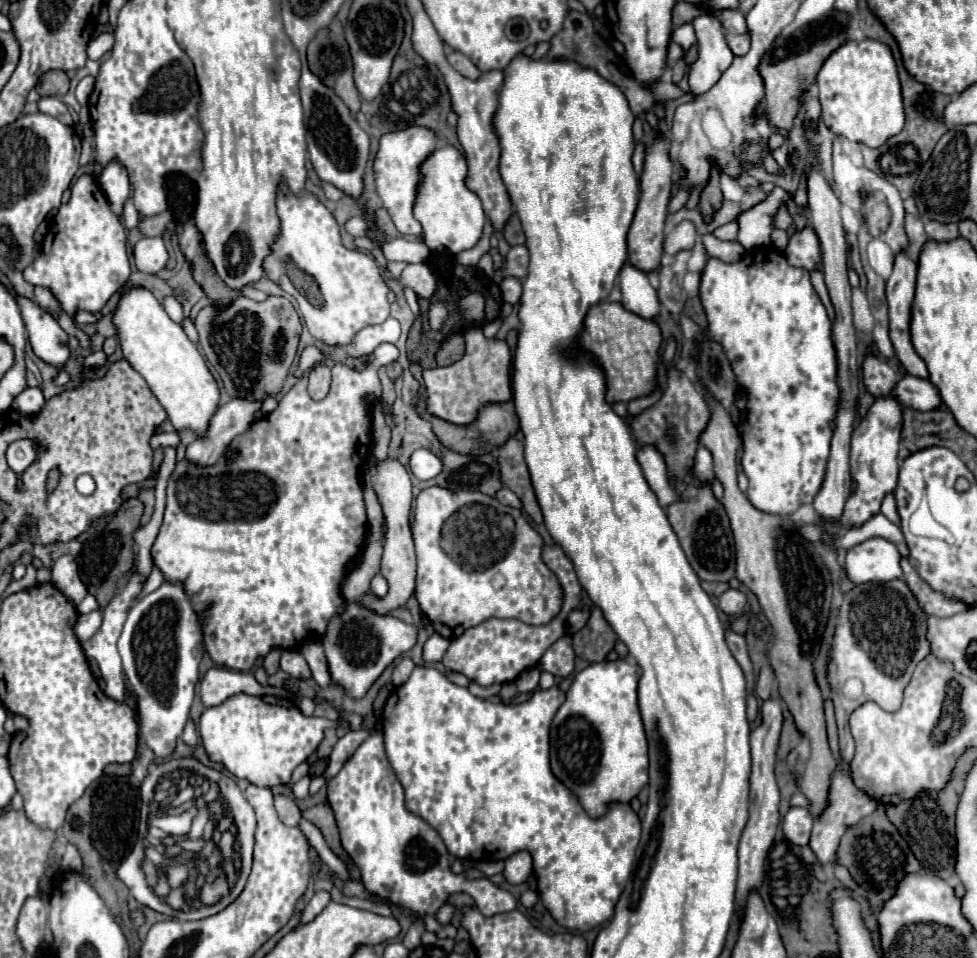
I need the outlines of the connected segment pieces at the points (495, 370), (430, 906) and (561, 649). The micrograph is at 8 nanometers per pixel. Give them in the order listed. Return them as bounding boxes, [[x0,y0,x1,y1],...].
[[422,327,512,425],[328,731,516,917],[540,635,574,677]]

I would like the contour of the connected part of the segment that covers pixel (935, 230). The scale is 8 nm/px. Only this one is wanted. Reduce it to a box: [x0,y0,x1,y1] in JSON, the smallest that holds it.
[926,221,958,241]

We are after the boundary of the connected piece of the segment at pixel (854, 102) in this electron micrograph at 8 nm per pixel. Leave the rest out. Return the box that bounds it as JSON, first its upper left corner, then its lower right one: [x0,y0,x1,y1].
[816,39,902,147]

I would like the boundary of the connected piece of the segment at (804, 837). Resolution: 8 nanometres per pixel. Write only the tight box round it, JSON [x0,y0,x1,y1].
[784,807,812,847]

